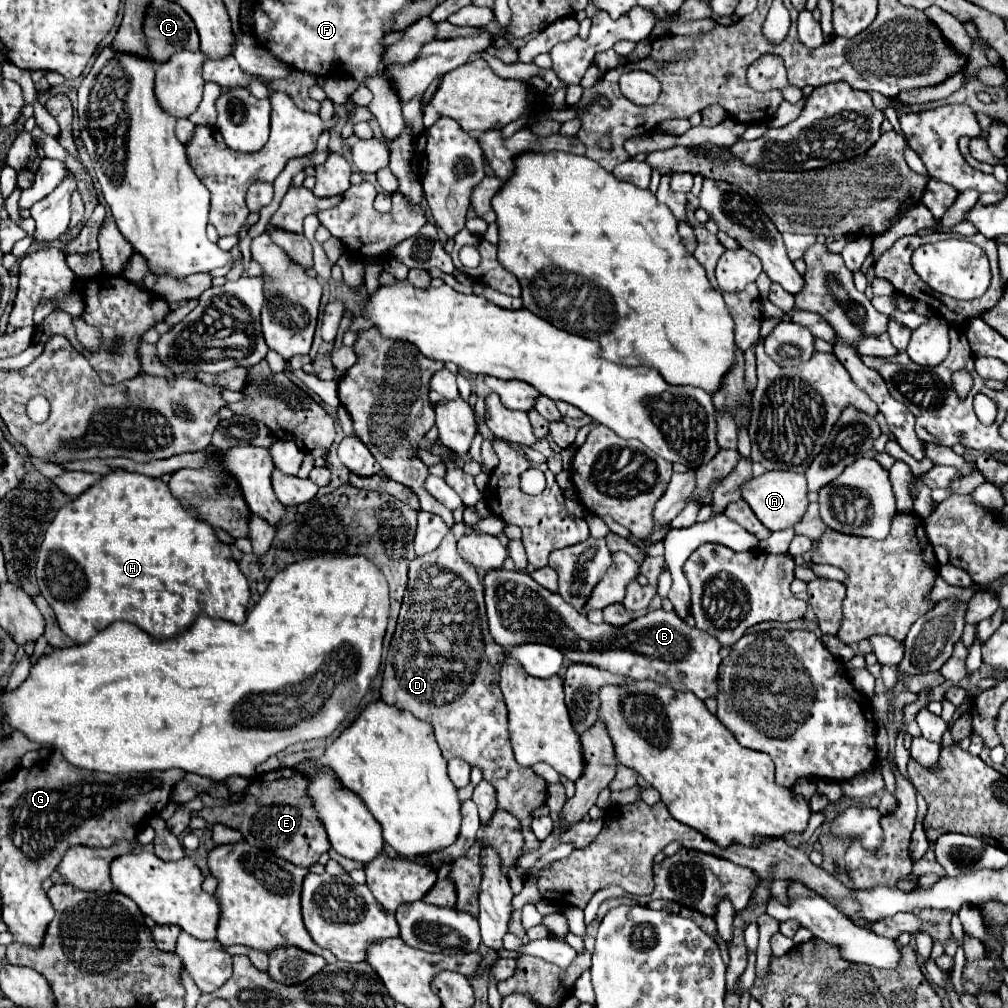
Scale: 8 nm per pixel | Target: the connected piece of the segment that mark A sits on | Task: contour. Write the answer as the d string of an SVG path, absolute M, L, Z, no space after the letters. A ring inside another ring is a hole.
M768 471L762 477L754 477L742 485L742 499L750 505L758 521L768 531L784 531L794 527L808 507L808 489L806 477L796 475L794 471Z

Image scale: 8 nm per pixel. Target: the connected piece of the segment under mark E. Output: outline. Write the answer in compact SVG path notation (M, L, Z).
M280 767L276 771L258 775L240 803L204 807L196 815L208 823L222 823L238 829L248 845L266 849L300 867L314 865L318 857L330 849L326 829L318 819L312 799L308 799L308 777L296 769Z

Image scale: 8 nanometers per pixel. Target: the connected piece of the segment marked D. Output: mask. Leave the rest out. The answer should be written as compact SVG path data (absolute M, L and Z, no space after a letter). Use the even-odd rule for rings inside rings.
M452 533L446 535L444 543L432 555L416 557L408 569L408 587L404 593L404 601L400 607L398 627L394 631L390 651L386 655L384 681L382 681L382 701L394 705L398 709L410 711L414 717L428 721L434 727L436 741L444 759L460 757L470 765L482 769L484 779L494 785L498 793L498 807L512 813L524 833L524 851L522 855L536 851L540 841L532 835L528 817L536 807L546 801L546 781L542 777L534 777L528 767L516 763L512 755L512 745L508 739L508 711L504 697L500 699L500 667L504 663L506 649L494 641L488 631L486 607L484 607L484 587L482 577L460 559L456 551L456 539Z

